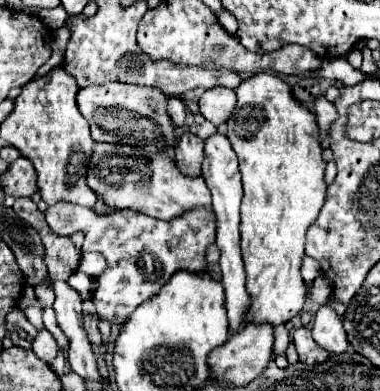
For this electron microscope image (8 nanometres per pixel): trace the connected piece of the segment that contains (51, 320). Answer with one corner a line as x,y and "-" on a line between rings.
51,306
44,308
43,322
45,322
45,328
55,336
55,340
59,342
59,346
61,346
63,350
67,350
67,348
69,348
69,338
63,334
61,326
57,324
57,316
55,316
55,310
53,310

